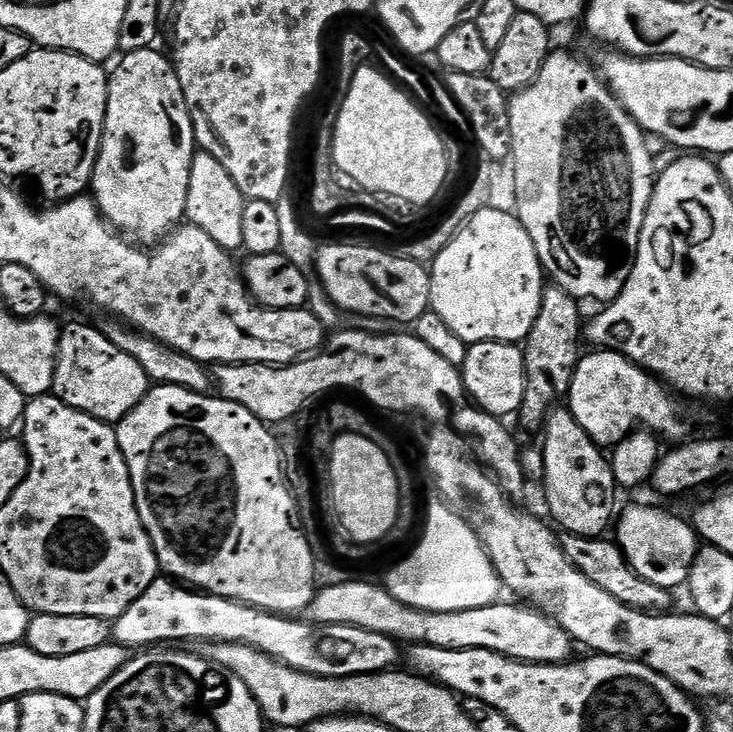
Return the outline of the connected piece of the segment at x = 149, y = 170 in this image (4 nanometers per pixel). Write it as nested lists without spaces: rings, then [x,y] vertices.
[[[155,47],[134,50],[119,57],[120,65],[108,77],[106,122],[100,153],[94,166],[90,195],[113,228],[144,246],[155,246],[168,239],[185,219],[186,190],[190,186],[190,166],[197,154],[192,119],[178,82],[176,65]]]

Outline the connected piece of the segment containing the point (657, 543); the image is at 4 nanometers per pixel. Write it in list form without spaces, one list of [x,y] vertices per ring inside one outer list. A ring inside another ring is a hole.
[[[636,504],[623,512],[624,509],[619,513],[614,533],[628,559],[628,565],[642,578],[646,578],[646,582],[654,582],[654,586],[669,590],[683,589],[688,582],[688,571],[692,569],[692,563],[702,547],[695,527],[672,512],[651,508],[648,504]]]

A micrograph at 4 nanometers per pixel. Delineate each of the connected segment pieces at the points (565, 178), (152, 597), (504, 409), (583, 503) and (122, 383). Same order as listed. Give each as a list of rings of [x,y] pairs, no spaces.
[[[553,51],[546,58],[546,62],[533,84],[529,88],[524,88],[521,92],[515,93],[508,101],[510,106],[510,132],[512,134],[510,160],[511,163],[516,163],[516,208],[514,207],[514,215],[522,222],[526,234],[530,234],[530,242],[534,242],[534,250],[540,259],[540,267],[550,277],[551,283],[557,284],[559,288],[566,290],[581,302],[587,302],[587,300],[611,302],[618,298],[618,294],[622,294],[622,286],[626,286],[636,261],[638,242],[654,187],[652,170],[654,152],[653,149],[648,149],[649,137],[644,129],[638,127],[634,118],[629,116],[619,98],[604,83],[604,78],[599,71],[589,61],[588,64],[584,60],[579,60],[576,56],[571,56],[568,52]]]
[[[157,578],[144,591],[142,598],[135,600],[114,621],[112,640],[129,650],[168,646],[171,640],[245,644],[259,648],[283,664],[290,664],[306,674],[326,678],[387,672],[395,669],[399,665],[396,663],[402,660],[401,645],[386,634],[362,630],[358,626],[313,624],[304,618],[289,618],[284,614],[265,612],[263,608],[241,604],[239,600],[227,600],[225,596],[189,590],[168,578]]]
[[[497,340],[478,342],[469,347],[464,363],[464,385],[472,403],[492,416],[515,417],[526,394],[526,362],[520,344],[507,344]]]
[[[557,406],[548,415],[546,429],[543,431],[544,444],[544,496],[552,516],[564,527],[565,533],[574,536],[600,538],[613,527],[617,515],[616,492],[618,485],[609,457],[599,444],[594,443],[590,434],[578,426],[574,414],[567,407]]]
[[[72,324],[61,331],[51,395],[66,401],[74,410],[82,410],[105,424],[115,426],[138,406],[138,402],[142,402],[149,387],[146,370],[142,370],[130,354],[118,350],[114,342],[101,334],[99,327]]]

